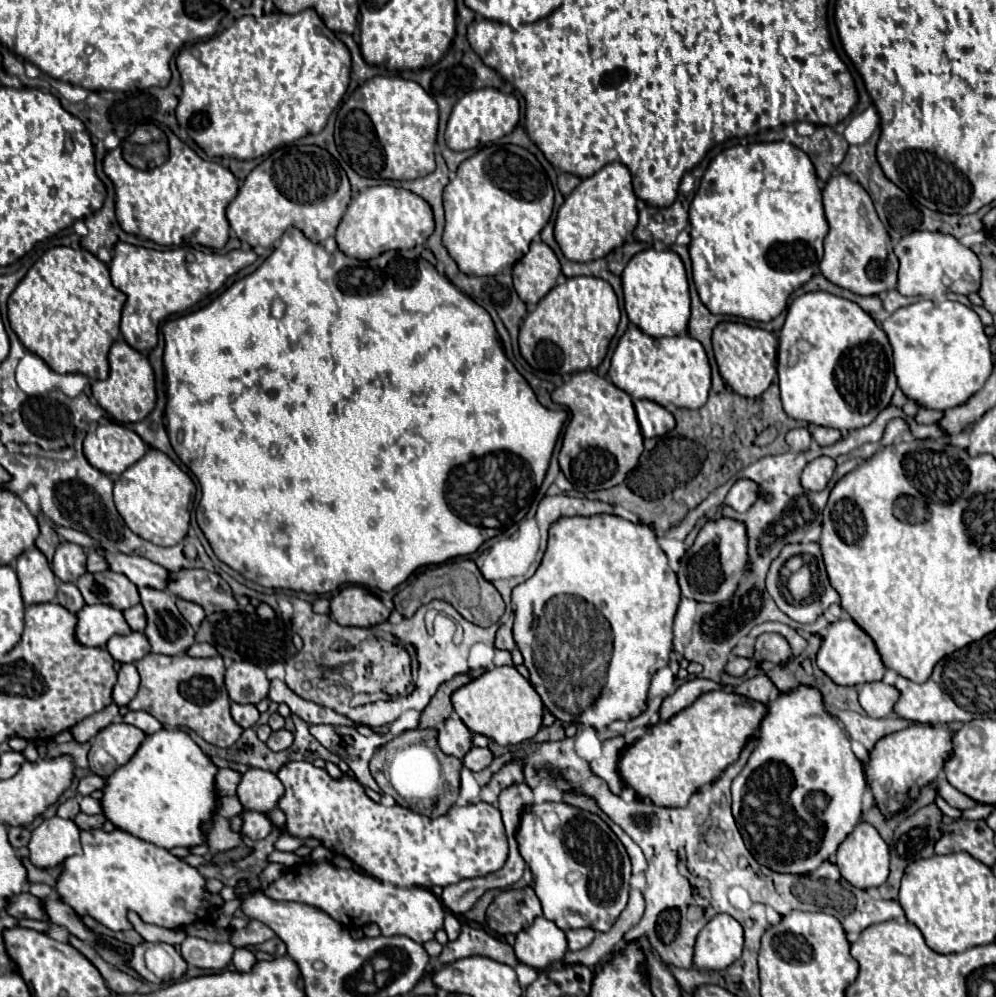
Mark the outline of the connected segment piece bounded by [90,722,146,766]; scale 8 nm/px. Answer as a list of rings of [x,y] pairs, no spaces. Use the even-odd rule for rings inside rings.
[[[122,722],[110,724],[90,740],[92,744],[90,752],[94,754],[98,748],[104,748],[118,762],[118,766],[122,766],[134,756],[134,752],[144,742],[144,738],[146,734],[136,726],[122,724]]]

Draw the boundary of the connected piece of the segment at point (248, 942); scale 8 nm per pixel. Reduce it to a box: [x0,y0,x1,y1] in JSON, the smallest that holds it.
[230,920,276,948]

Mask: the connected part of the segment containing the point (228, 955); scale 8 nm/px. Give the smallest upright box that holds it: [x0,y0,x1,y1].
[180,937,232,970]

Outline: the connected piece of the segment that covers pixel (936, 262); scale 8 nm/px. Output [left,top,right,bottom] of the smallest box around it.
[894,230,980,296]

